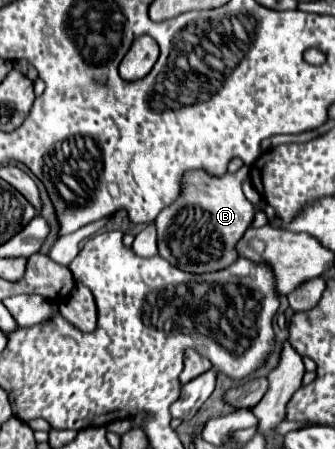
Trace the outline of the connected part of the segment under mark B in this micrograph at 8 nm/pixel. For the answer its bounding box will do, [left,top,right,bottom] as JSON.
[154,166,254,274]

